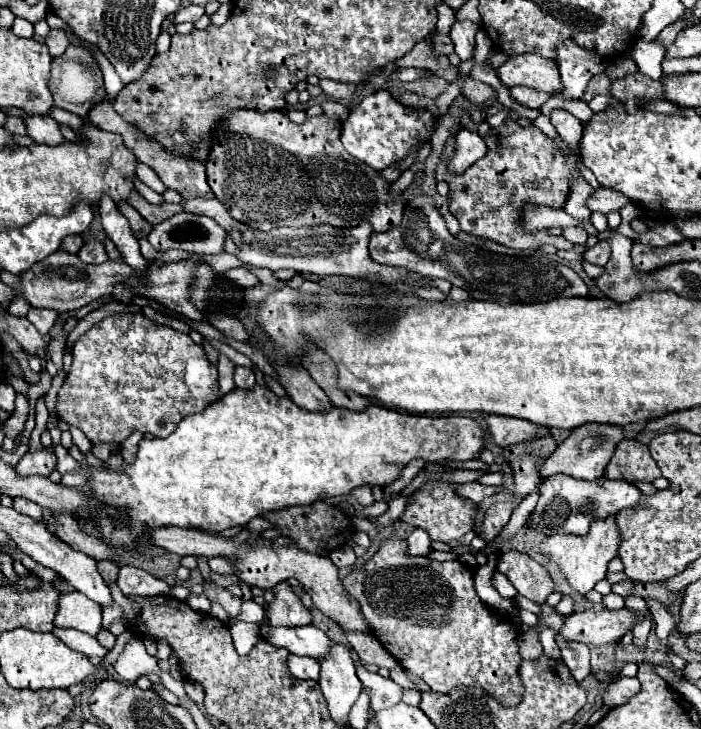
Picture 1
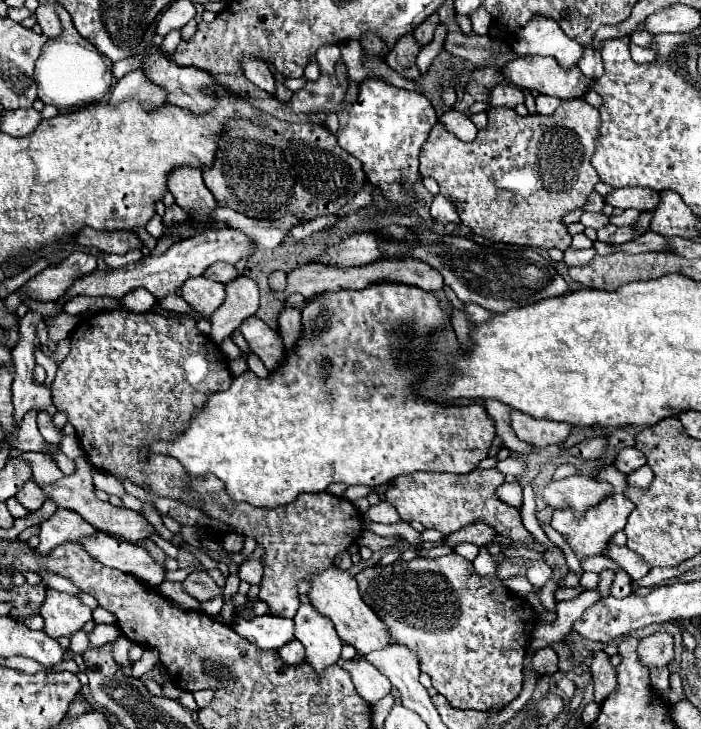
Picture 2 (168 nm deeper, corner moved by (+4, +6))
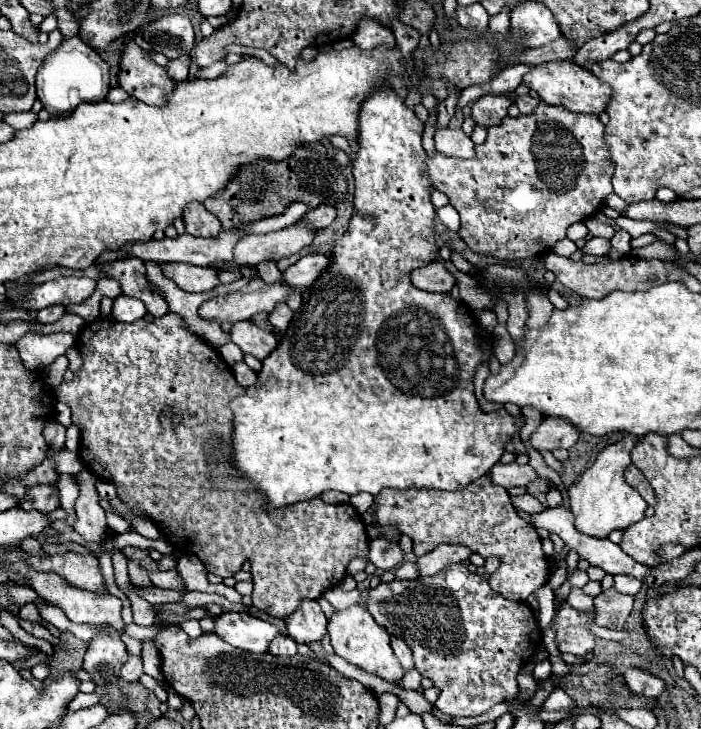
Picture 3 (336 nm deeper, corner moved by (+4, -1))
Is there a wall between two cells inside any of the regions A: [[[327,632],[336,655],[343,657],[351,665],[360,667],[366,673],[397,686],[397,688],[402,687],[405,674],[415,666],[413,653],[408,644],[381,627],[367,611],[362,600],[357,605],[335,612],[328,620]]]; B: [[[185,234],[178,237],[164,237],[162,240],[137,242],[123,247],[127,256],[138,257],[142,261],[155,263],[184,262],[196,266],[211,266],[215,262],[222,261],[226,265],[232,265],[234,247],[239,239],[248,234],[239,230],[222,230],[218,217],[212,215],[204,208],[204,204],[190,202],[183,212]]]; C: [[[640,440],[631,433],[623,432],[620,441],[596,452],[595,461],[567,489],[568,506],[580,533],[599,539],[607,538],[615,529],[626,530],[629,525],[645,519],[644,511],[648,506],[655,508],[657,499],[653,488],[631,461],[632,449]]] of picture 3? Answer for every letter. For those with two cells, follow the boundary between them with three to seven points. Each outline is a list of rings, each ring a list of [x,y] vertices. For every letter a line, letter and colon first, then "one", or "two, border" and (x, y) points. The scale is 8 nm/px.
A: two, border (390, 634), (389, 645), (392, 653), (407, 671)
B: two, border (221, 229), (215, 237), (194, 236), (187, 232), (185, 233)
C: two, border (631, 464), (625, 469), (624, 478), (648, 505)

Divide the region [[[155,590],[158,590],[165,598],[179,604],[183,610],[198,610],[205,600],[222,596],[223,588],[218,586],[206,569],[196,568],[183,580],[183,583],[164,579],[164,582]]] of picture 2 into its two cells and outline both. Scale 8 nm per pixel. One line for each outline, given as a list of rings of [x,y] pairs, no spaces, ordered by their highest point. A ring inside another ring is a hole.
[[[197,568],[183,580],[183,589],[186,589],[191,597],[201,603],[222,596],[223,591],[223,588],[218,586],[206,569],[200,570]]]
[[[164,579],[164,582],[155,590],[158,590],[165,598],[179,604],[183,610],[198,610],[200,608],[201,602],[195,600],[195,598],[186,592],[186,589],[183,589],[183,583],[166,581],[166,579]]]

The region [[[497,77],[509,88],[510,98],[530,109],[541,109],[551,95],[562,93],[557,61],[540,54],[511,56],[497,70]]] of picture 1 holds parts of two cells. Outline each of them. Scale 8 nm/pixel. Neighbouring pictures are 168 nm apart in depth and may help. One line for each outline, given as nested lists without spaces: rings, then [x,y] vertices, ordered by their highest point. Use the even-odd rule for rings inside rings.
[[[540,54],[511,56],[497,70],[497,77],[507,88],[527,86],[547,94],[562,93],[563,84],[557,61]]]
[[[518,86],[509,89],[510,98],[518,102],[518,104],[530,109],[541,109],[544,103],[547,102],[551,94],[530,89],[527,86]]]

